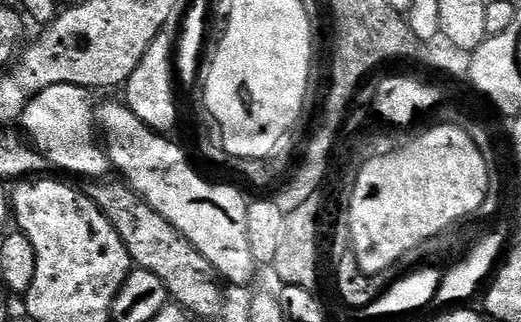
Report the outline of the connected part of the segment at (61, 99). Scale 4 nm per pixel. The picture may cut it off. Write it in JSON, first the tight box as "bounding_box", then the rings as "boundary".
{"bounding_box":[21,84,111,180],"boundary":[[[75,84],[47,87],[25,107],[21,124],[29,130],[28,135],[37,151],[46,158],[53,156],[57,167],[71,174],[87,176],[89,180],[99,180],[106,177],[103,175],[110,172],[111,165],[108,153],[99,141],[94,107],[86,96],[86,89]]]}

